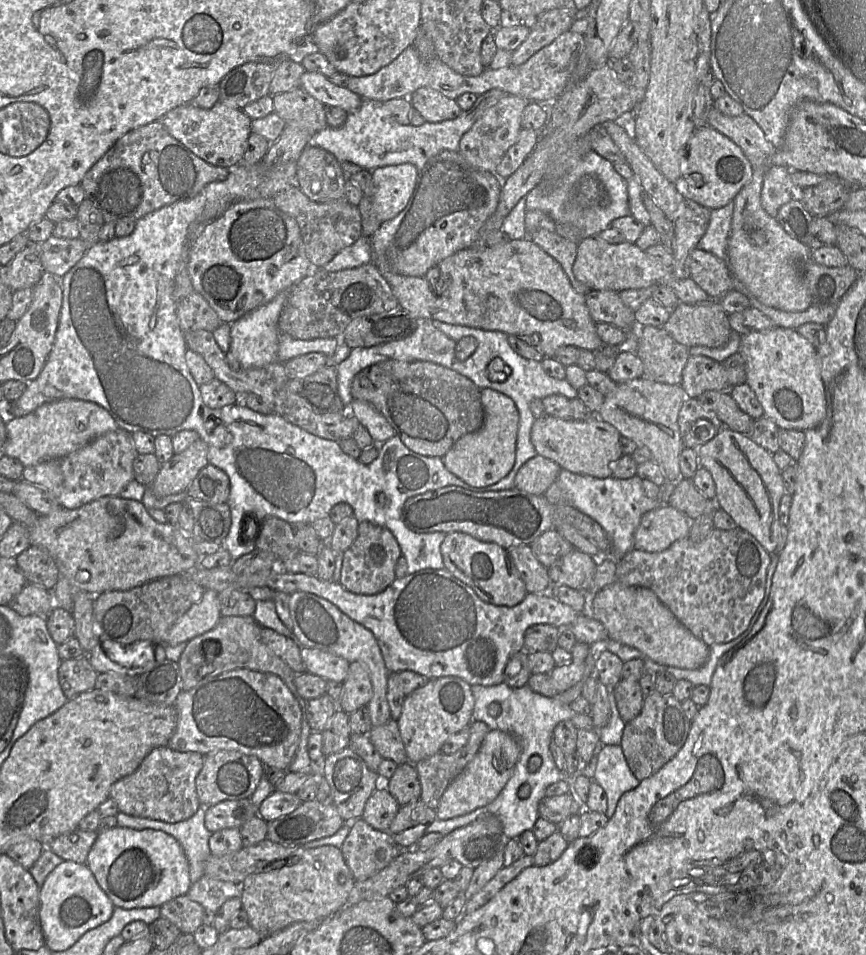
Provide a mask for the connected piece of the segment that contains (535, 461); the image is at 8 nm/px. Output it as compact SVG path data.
M540 454L526 461L515 476L515 488L533 495L544 495L557 480L561 467Z

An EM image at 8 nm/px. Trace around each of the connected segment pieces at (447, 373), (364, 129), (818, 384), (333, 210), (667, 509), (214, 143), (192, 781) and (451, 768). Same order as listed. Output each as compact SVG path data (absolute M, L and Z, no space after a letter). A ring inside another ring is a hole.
M390 359L368 366L353 378L351 394L353 400L372 405L384 416L405 446L424 456L443 457L459 438L479 430L485 421L481 389L455 370L429 361Z
M499 89L490 90L477 97L473 107L452 119L438 123L425 122L421 126L400 125L387 113L382 103L362 99L360 108L347 115L345 124L339 128L327 126L313 135L308 146L322 148L333 154L340 163L351 162L363 170L372 172L379 167L413 164L417 171L427 161L444 150L459 151L461 137L474 122L507 93Z
M773 327L766 330L754 331L746 335L742 335L739 351L745 360L746 368L746 383L753 389L758 400L763 406L764 415L772 419L780 429L796 429L807 430L819 426L826 417L827 404L825 396L825 388L821 376L820 357L818 355L817 347L815 347L808 339L803 337L794 328Z
M297 185L277 193L273 197L275 206L293 218L299 228L305 253L309 261L322 269L342 249L352 245L362 236L361 214L358 207L347 199L317 203L310 200Z
M668 505L646 512L634 532L634 546L646 552L662 552L675 541L689 537L692 519Z
M219 101L210 109L197 107L193 103L178 106L166 113L160 121L172 137L197 157L209 164L227 168L241 163L252 132L252 120L241 109Z
M168 746L154 748L132 774L116 781L110 788L119 811L131 816L177 823L192 817L201 806L196 778L205 757L199 752L178 752Z
M472 721L466 745L457 752L446 755L441 752L415 764L421 784L422 802L436 810L447 787L465 769L477 754L490 728L483 722Z

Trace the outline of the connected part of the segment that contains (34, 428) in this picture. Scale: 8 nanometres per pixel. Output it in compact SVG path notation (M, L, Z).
M63 399L46 403L22 417L9 417L6 423L7 440L1 454L16 458L29 467L42 461L65 457L96 437L119 427L102 406L81 399Z

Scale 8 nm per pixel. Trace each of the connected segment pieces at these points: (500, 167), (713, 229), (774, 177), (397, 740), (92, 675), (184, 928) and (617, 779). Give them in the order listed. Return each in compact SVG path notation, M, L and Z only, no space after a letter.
M521 129L517 142L507 150L496 167L495 173L502 182L512 176L524 160L533 152L539 138L540 133Z
M731 200L721 208L711 210L705 234L698 248L710 252L728 264L727 244L730 235L735 202Z
M770 166L765 173L761 192L761 205L773 218L780 207L791 201L796 186L792 182L790 169L784 166Z
M390 719L383 725L372 726L368 736L384 759L393 760L398 765L408 762L397 720Z
M87 655L63 660L58 668L59 683L68 699L96 687L98 672L90 664Z
M187 895L179 896L160 907L161 917L173 923L182 934L194 934L203 925L205 909Z
M599 744L587 764L579 757L576 774L583 774L602 787L607 796L608 819L614 815L622 794L640 783L630 771L620 745Z

